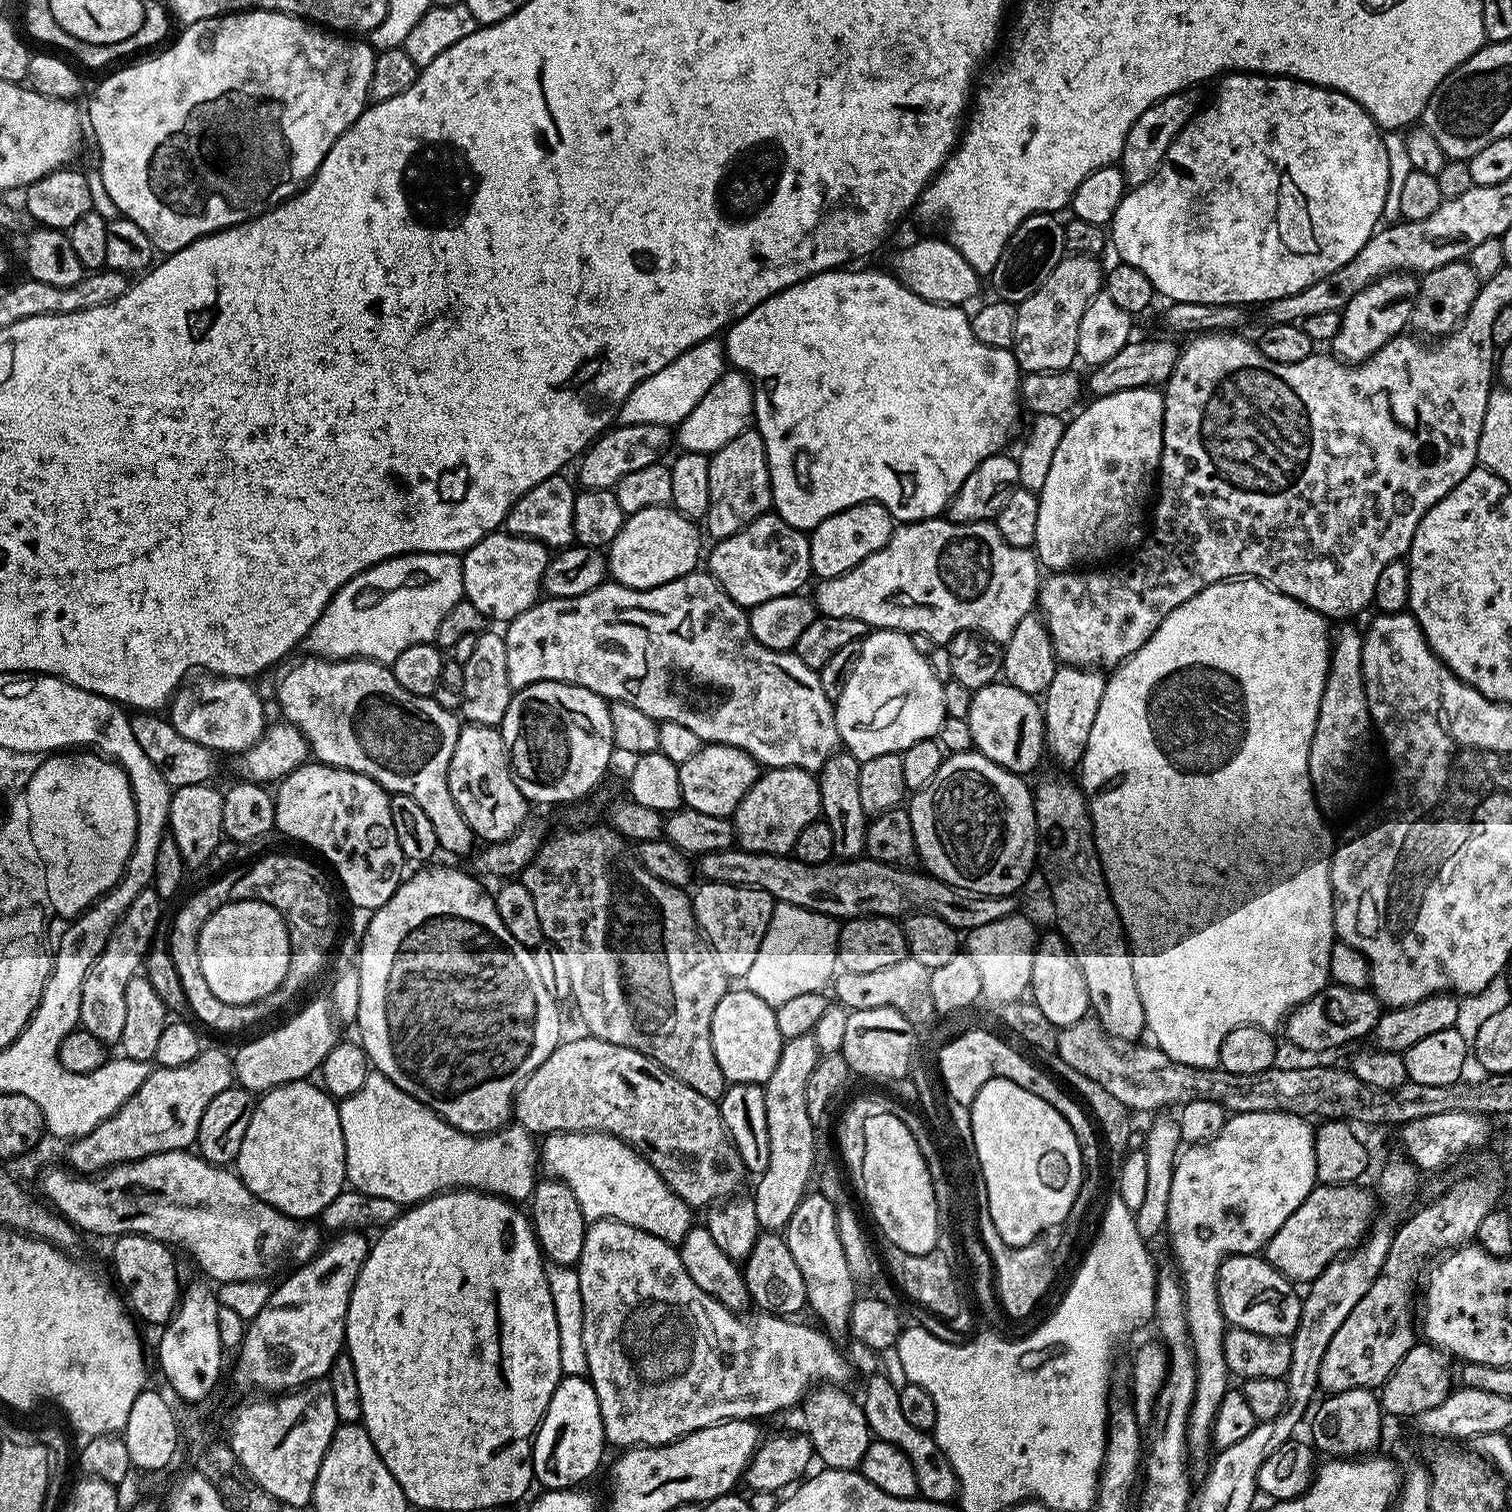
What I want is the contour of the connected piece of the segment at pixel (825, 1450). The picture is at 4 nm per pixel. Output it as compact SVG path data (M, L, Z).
M835 1384L813 1387L802 1401L805 1428L803 1431L812 1444L815 1459L821 1460L824 1468L850 1472L859 1469L874 1437L866 1422L863 1403L844 1391L848 1390Z

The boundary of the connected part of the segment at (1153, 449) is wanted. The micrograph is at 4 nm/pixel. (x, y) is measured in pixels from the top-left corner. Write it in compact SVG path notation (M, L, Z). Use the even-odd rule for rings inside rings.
M1156 386L1135 388L1134 390L1122 390L1118 394L1110 394L1109 396L1097 396L1091 402L1093 404L1086 405L1087 403L1085 403L1071 417L1071 419L1073 418L1072 421L1070 419L1067 421L1062 434L1062 442L1058 442L1058 450L1054 450L1054 462L1050 462L1050 474L1046 474L1046 486L1042 486L1042 490L1038 494L1040 498L1040 505L1038 506L1038 534L1036 535L1034 551L1037 560L1040 561L1041 569L1047 570L1049 573L1066 572L1079 569L1081 566L1096 566L1101 562L1108 562L1108 559L1115 552L1126 551L1125 553L1127 553L1129 550L1135 549L1146 536L1146 508L1144 512L1143 500L1148 495L1148 499L1153 495L1154 477L1157 475L1160 466L1162 446L1164 445L1162 442L1162 434L1164 433L1163 391Z

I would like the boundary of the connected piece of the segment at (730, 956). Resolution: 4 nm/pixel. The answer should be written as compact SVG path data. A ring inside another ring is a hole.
M711 882L701 883L701 888L691 893L692 912L696 915L696 926L700 929L703 937L712 948L716 956L718 966L730 978L743 978L750 970L755 956L758 954L758 946L762 946L762 938L770 926L770 918L774 901L770 894L766 894L757 888L739 888L738 886L726 886Z

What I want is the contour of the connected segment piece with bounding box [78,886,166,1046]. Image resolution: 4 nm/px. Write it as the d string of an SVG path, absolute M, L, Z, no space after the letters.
M149 886L141 890L126 906L126 914L114 926L110 938L98 958L90 966L82 982L80 995L79 1027L84 1028L105 1046L119 1045L122 1038L122 1026L126 1026L126 982L141 971L148 947L152 944L154 930L165 915L165 901L161 900L155 888Z

